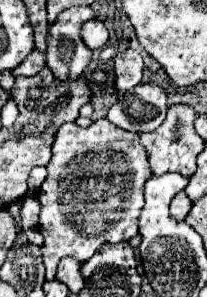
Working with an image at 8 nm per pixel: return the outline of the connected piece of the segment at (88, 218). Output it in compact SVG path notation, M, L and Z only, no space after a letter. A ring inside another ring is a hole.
M97 119L93 121L89 127L79 127L77 123L65 123L61 125L61 129L55 133L53 137L53 145L51 145L51 161L47 163L47 179L43 181L41 189L37 191L37 199L41 203L41 215L39 215L39 233L43 235L45 243L43 243L43 263L47 267L47 279L55 279L55 271L57 271L57 263L61 257L75 257L79 263L85 263L89 257L93 257L93 253L99 249L99 245L103 243L121 243L121 241L129 241L137 235L137 217L141 213L143 207L143 183L147 181L147 177L151 175L151 169L147 165L147 153L143 149L143 145L139 143L139 135L123 131L115 125L111 125L107 119Z

